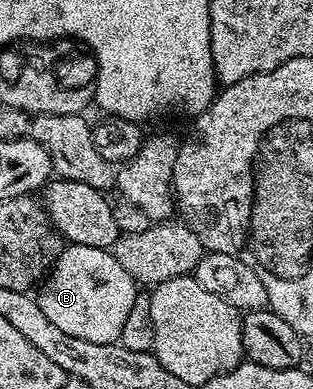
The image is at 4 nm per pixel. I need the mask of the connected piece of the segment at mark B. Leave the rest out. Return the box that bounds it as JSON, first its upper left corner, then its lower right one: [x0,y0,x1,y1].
[37,244,139,344]

